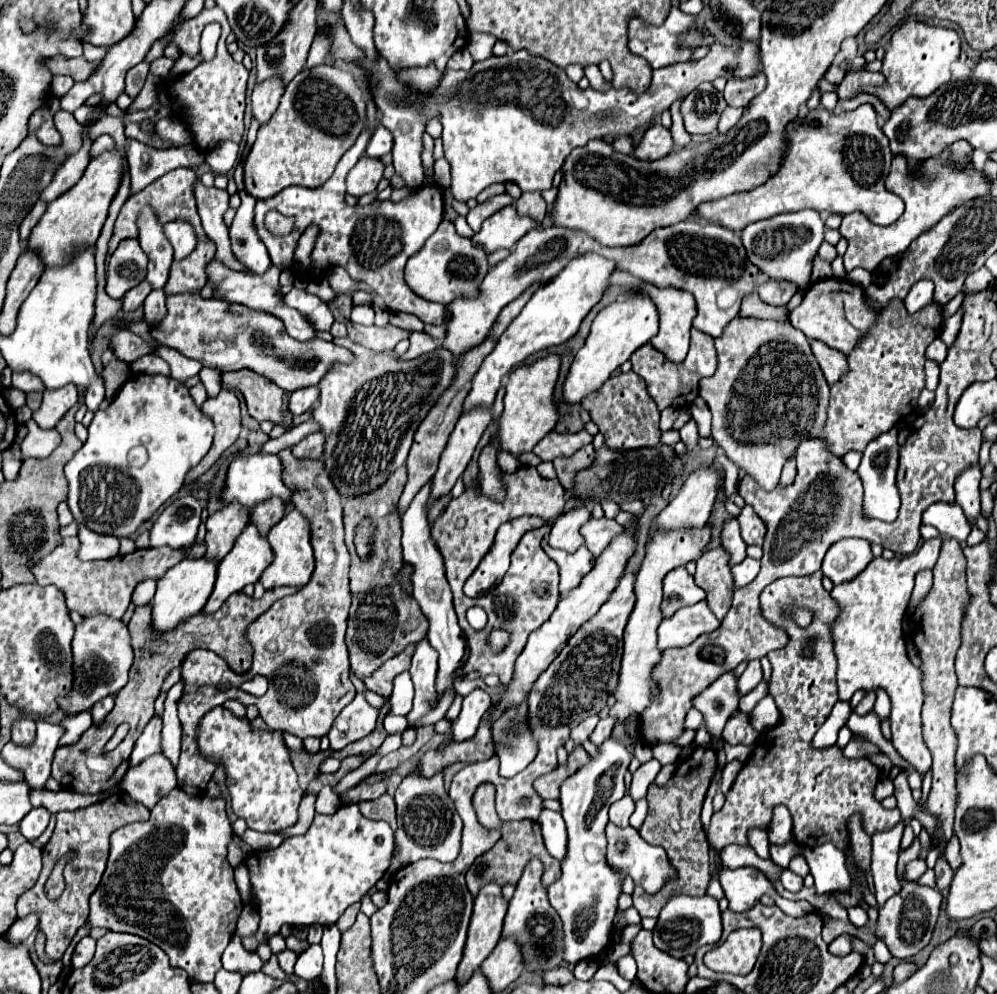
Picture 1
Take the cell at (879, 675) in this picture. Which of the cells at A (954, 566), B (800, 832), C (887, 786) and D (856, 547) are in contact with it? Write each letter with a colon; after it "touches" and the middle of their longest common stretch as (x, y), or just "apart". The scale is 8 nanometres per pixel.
A: touches (921, 718)
B: touches (833, 644)
C: apart
D: touches (857, 576)

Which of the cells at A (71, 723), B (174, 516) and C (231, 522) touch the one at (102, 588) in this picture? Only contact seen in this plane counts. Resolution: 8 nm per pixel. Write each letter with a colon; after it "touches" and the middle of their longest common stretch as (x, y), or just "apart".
A: apart
B: touches (165, 546)
C: touches (205, 548)

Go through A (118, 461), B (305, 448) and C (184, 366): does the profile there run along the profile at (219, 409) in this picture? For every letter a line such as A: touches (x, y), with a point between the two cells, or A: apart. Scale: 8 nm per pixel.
A: touches (210, 445)
B: apart
C: apart

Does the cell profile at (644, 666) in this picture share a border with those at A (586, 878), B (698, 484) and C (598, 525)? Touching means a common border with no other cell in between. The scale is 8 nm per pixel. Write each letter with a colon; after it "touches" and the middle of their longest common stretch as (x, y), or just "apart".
A: touches (605, 738)
B: touches (679, 529)
C: apart

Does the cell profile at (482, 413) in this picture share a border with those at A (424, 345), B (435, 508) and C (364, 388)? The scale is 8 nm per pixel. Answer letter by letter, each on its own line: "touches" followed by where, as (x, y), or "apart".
A: apart
B: touches (440, 497)
C: apart

